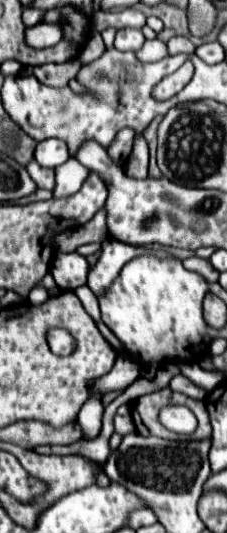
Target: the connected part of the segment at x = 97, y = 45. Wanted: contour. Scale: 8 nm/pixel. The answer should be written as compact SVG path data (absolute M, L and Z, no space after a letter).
M91 33L83 47L80 61L82 64L90 63L101 57L103 53L105 53L105 43L103 43L101 35L99 33Z

